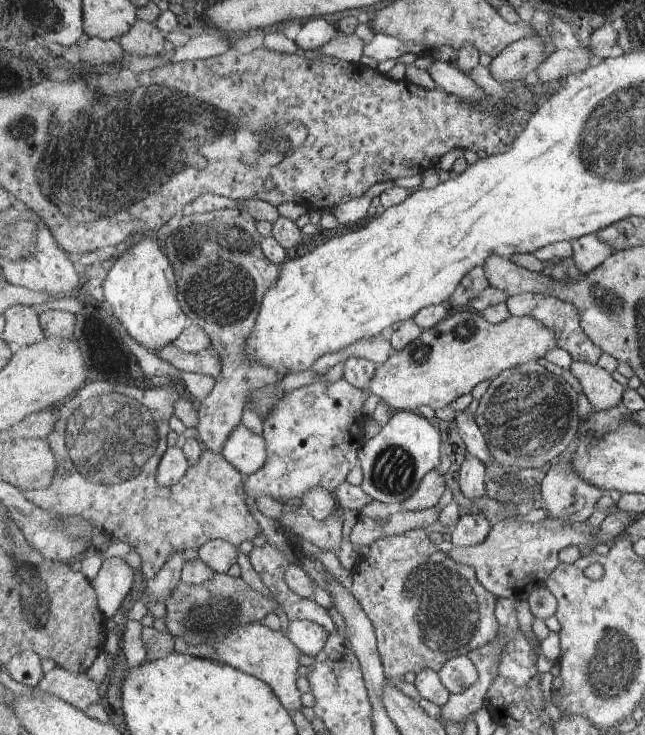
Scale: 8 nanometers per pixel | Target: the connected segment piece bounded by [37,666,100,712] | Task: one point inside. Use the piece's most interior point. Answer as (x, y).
(80, 691)

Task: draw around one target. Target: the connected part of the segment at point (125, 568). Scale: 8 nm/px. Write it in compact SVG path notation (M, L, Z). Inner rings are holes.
M124 557L105 558L101 572L92 580L98 595L100 609L107 618L112 618L125 602L135 582L135 570Z

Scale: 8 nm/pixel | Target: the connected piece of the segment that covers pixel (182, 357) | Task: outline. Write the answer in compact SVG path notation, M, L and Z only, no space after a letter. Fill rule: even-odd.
M174 343L163 346L161 350L151 350L157 358L168 362L172 368L181 373L201 373L217 378L223 365L221 352L214 348L213 350L202 350L198 353L183 352Z

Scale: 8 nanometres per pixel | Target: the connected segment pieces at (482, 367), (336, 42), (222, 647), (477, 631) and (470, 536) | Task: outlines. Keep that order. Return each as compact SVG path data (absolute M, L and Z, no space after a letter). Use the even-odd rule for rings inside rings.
M470 308L453 309L451 314L439 322L437 326L423 331L423 334L377 367L373 382L364 390L369 394L376 394L394 413L409 411L417 413L421 406L430 406L432 409L451 406L457 398L472 394L476 386L488 380L494 380L506 370L517 369L519 365L546 357L551 350L558 347L558 335L555 330L547 328L543 322L531 316L511 316L505 322L493 324L482 313Z
M355 32L352 35L339 33L329 44L325 44L325 46L318 51L306 52L300 50L298 54L314 58L329 58L329 56L331 56L331 58L339 58L344 61L359 63L361 56L366 53L363 49L365 48L363 47L364 45L363 40L359 38Z
M254 622L251 625L239 626L227 638L219 640L214 648L218 653L218 660L242 670L247 674L256 676L267 682L278 695L283 706L291 713L301 710L301 695L303 689L297 687L299 680L299 658L303 652L291 642L291 638L281 630L271 630L263 624Z
M413 528L403 534L381 537L371 544L365 558L356 560L352 570L355 586L351 592L375 627L385 674L393 681L402 679L407 672L418 675L427 668L440 672L450 658L465 656L499 635L497 596L483 586L473 566L459 564L444 552L427 554L415 570L409 570L409 564L399 564L403 552L407 552L403 546L438 549L427 535L423 528ZM397 550L401 550L401 558L387 562L395 558Z
M463 514L452 529L451 542L459 547L479 546L487 540L491 529L492 526L485 514Z

